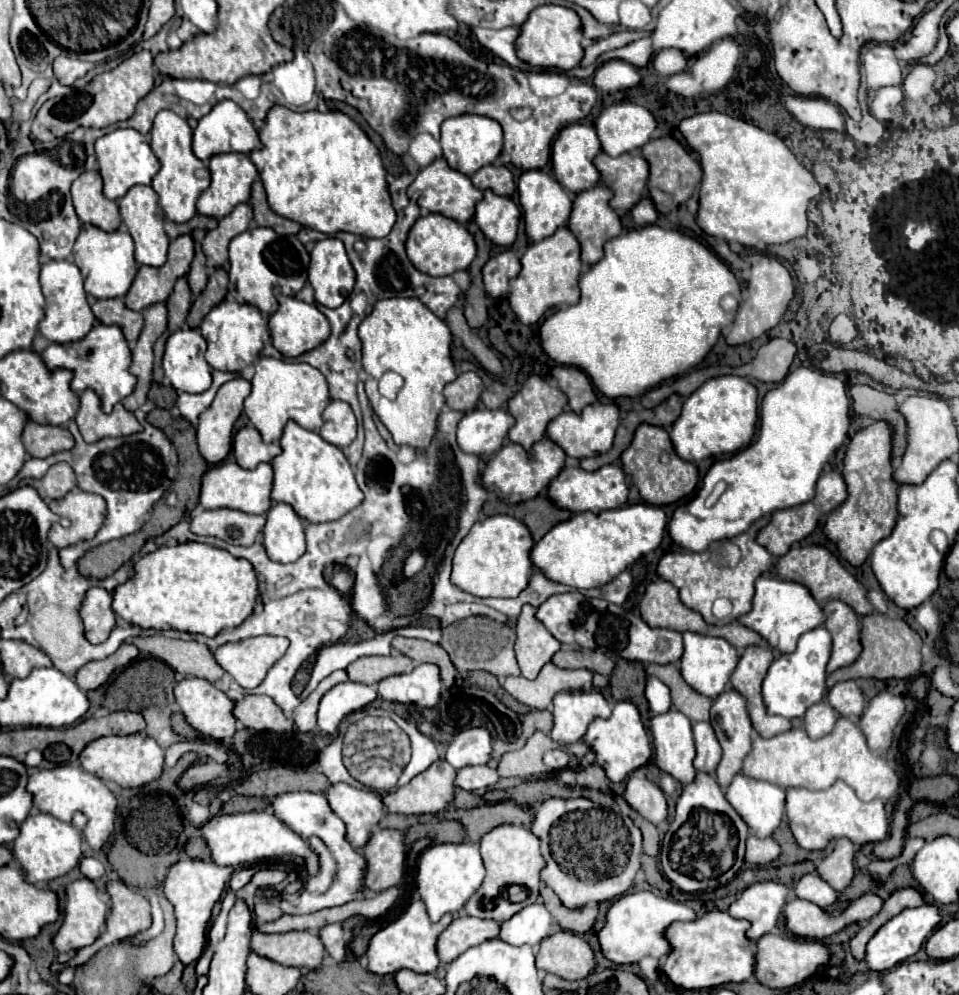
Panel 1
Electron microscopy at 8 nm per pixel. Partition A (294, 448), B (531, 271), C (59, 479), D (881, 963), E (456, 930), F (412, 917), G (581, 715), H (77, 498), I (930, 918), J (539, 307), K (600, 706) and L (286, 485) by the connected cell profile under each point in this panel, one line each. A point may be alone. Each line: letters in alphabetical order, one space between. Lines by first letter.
A L
B J
C
D I
E
F
G K
H

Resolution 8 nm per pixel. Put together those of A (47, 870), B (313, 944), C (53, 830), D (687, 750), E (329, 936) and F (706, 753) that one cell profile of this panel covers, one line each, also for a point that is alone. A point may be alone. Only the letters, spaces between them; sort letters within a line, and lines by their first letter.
A C
B
D
E
F

